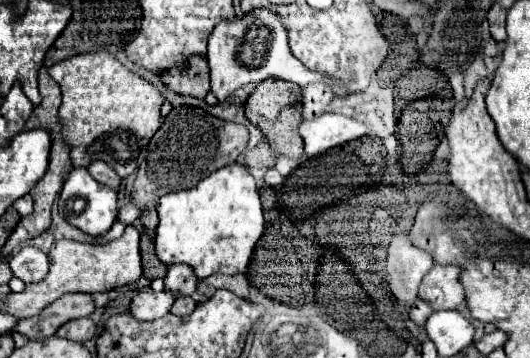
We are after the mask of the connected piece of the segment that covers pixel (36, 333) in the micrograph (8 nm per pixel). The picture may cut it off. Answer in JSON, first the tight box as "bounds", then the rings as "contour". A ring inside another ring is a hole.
{"bounds":[16,293,94,341],"contour":[[[72,293],[56,299],[50,303],[40,315],[22,319],[16,325],[16,331],[26,335],[28,339],[42,341],[46,337],[52,337],[60,325],[64,325],[70,319],[88,317],[94,311],[94,301],[88,293]]]}

